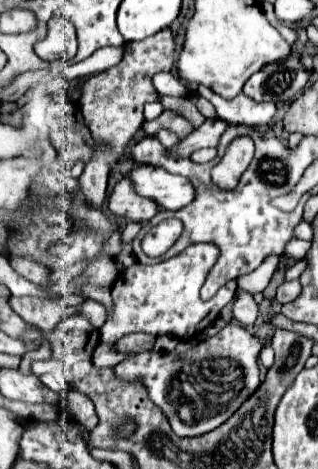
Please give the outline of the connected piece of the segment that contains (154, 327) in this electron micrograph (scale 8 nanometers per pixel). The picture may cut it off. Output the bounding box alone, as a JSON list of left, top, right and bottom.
[100,243,238,343]

